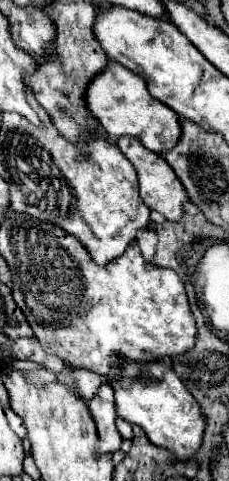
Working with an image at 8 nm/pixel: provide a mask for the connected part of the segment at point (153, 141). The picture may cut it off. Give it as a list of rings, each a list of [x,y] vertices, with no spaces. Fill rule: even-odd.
[[[110,62],[108,68],[90,82],[86,94],[88,110],[92,112],[92,116],[96,116],[108,136],[134,136],[150,152],[156,154],[172,150],[182,136],[180,116],[174,110],[166,108],[166,104],[162,104],[160,100],[154,100],[146,84],[140,84],[140,76],[134,76],[134,72],[126,72],[126,68],[122,68],[120,64]]]

